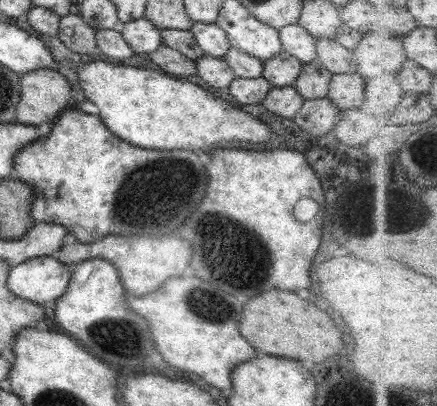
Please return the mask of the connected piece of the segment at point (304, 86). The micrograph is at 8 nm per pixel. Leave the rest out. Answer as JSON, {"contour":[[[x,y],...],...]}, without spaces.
{"contour":[[[318,61],[304,63],[293,87],[304,100],[320,99],[327,94],[331,76]]]}

